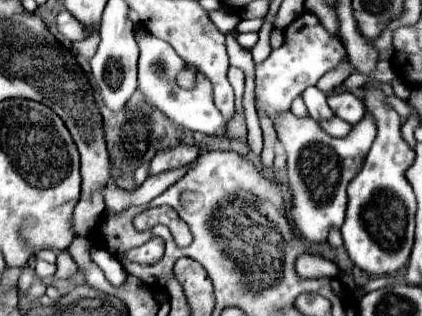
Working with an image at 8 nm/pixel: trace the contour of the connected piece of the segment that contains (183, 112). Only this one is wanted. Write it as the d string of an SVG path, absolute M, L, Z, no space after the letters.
M143 36L139 40L139 48L139 88L145 94L145 102L157 106L161 112L167 114L167 118L183 128L197 130L207 136L227 130L227 122L221 112L217 112L217 106L213 102L213 86L203 72L197 72L197 84L193 90L181 90L175 82L175 76L179 68L187 68L187 62L175 50L155 36Z

